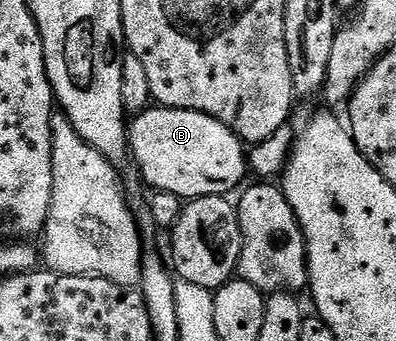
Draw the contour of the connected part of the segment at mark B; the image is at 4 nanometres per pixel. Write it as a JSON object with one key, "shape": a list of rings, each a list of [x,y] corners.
{"shape":[[[150,107],[146,109],[145,112],[136,114],[129,125],[129,151],[132,164],[137,164],[137,169],[141,172],[142,179],[150,185],[150,190],[158,193],[174,193],[176,197],[182,199],[192,199],[194,197],[219,197],[232,194],[232,189],[244,179],[245,173],[247,174],[247,149],[241,138],[235,136],[233,130],[226,127],[223,123],[219,123],[219,119],[215,119],[206,113],[197,113],[193,109]]]}

